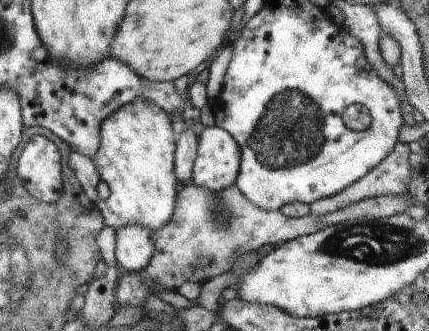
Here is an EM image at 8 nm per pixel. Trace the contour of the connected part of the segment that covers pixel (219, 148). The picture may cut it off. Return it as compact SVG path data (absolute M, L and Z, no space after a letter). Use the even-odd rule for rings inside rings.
M205 127L200 133L200 152L194 182L215 193L226 192L241 173L242 148L223 127Z

